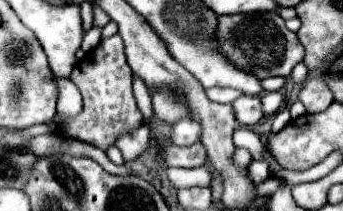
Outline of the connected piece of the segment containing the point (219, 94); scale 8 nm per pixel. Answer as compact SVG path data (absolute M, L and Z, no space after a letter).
M210 88L206 90L206 95L210 100L214 102L226 102L226 104L232 104L242 92L231 88Z

